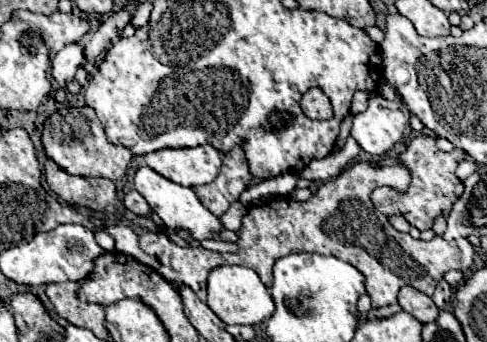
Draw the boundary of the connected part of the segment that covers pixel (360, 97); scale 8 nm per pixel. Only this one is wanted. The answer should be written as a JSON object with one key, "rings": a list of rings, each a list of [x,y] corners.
{"rings":[[[357,91],[357,93],[355,93],[355,97],[353,97],[351,113],[353,113],[353,115],[357,115],[357,113],[365,111],[365,109],[367,109],[367,103],[369,103],[369,97],[371,97],[371,93],[369,93],[369,91]]]}

